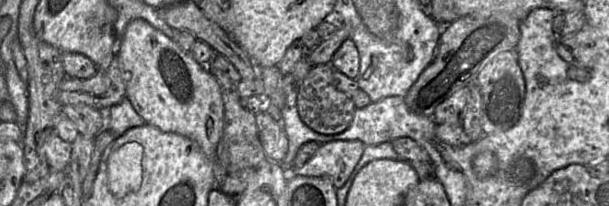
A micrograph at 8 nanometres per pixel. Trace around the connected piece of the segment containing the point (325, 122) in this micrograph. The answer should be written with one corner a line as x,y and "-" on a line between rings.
331,64
313,66
298,86
297,108
302,121
313,131
325,135
345,131
351,124
356,109
353,100
334,86
333,71

